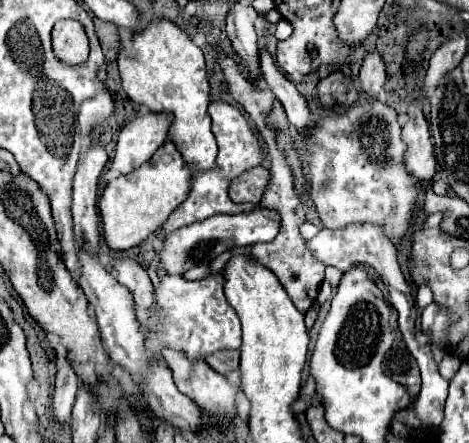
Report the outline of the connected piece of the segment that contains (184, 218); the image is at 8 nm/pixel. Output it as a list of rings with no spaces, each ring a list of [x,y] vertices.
[[[211,100],[211,104],[209,104],[209,116],[213,120],[213,134],[215,134],[217,146],[219,146],[215,168],[213,170],[195,172],[195,176],[193,176],[193,188],[191,188],[189,198],[163,224],[163,228],[159,232],[159,240],[165,240],[167,234],[171,234],[171,232],[175,232],[175,230],[179,230],[183,226],[189,226],[193,222],[211,218],[211,216],[215,216],[219,212],[225,212],[225,214],[237,214],[237,212],[241,212],[241,206],[235,204],[229,198],[229,194],[227,194],[229,184],[233,182],[233,178],[237,178],[245,170],[263,164],[263,158],[265,158],[265,154],[263,154],[263,142],[251,130],[251,126],[247,124],[247,118],[241,114],[239,108],[235,108],[235,106],[231,106],[231,104],[223,102],[223,100]]]

